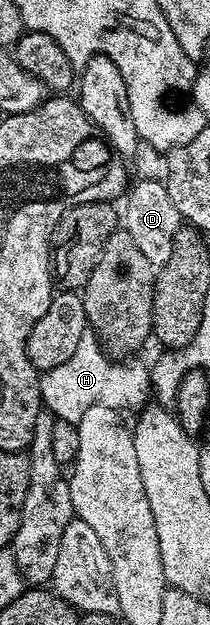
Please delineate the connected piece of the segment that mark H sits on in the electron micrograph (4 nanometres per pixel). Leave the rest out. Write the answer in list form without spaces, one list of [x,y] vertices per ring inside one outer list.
[[[86,327],[78,341],[77,350],[70,359],[41,374],[41,404],[57,420],[75,425],[84,415],[84,411],[94,405],[125,412],[138,411],[149,402],[152,395],[151,370],[146,363],[144,365],[138,361],[131,361],[113,361],[105,353],[96,333]]]

